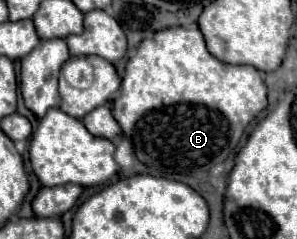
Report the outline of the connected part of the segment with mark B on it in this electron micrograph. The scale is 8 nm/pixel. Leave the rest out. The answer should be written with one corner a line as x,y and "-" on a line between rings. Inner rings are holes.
170,27
170,29
162,29
158,33
154,33
150,39
142,41
142,45
138,45
136,49
136,55
126,63
126,75
122,79
122,85
120,85
120,97
114,99
114,119
118,121
118,125
122,127
122,133
124,137
128,137
134,145
134,153
136,157
152,167
152,169
158,169
158,171
164,171
164,173
172,173
172,175
196,175
196,173
206,173
210,171
214,165
222,163
230,153
232,149
238,145
246,125
266,107
266,85
258,73
258,69
254,69
252,65
228,65
228,63
222,63
220,59
216,59
208,49
206,49
206,43
204,43
204,37
200,33
200,29
184,29
184,27

